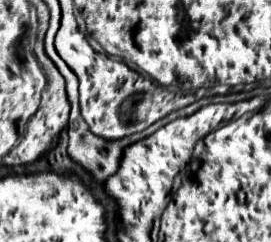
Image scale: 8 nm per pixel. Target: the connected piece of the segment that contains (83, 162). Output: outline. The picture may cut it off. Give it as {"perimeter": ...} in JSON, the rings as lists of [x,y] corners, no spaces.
{"perimeter":[[[54,25],[48,27],[46,39],[44,39],[44,47],[46,47],[46,53],[50,55],[50,59],[58,65],[60,73],[62,73],[64,79],[66,79],[68,101],[70,101],[70,105],[72,105],[72,111],[70,111],[70,125],[68,125],[68,155],[70,155],[72,161],[76,161],[76,163],[92,177],[92,181],[100,183],[100,181],[106,181],[112,173],[116,173],[118,161],[120,161],[120,157],[122,157],[122,149],[124,149],[126,145],[138,141],[138,139],[144,139],[144,137],[150,135],[152,131],[148,129],[148,131],[136,133],[136,135],[132,135],[132,137],[122,137],[120,141],[104,141],[102,137],[96,137],[96,135],[88,129],[88,125],[84,125],[84,119],[80,117],[80,109],[78,109],[78,79],[76,79],[76,75],[72,73],[72,69],[64,63],[64,59],[62,59],[62,57],[56,53],[56,49],[54,49],[54,35],[56,35],[56,31],[58,31],[58,27],[54,27]]]}

